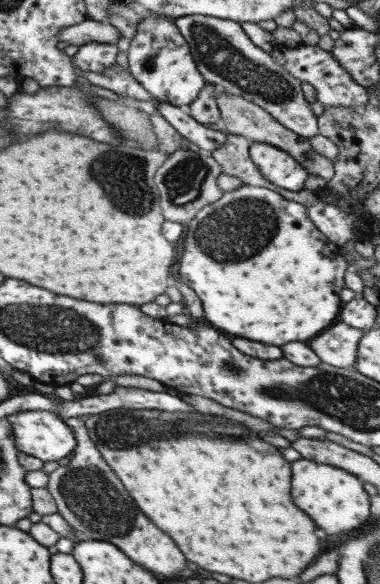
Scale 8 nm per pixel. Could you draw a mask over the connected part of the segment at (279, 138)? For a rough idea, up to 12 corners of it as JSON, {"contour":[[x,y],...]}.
{"contour":[[219,87],[228,133],[272,145],[326,182],[329,159],[261,107]]}

